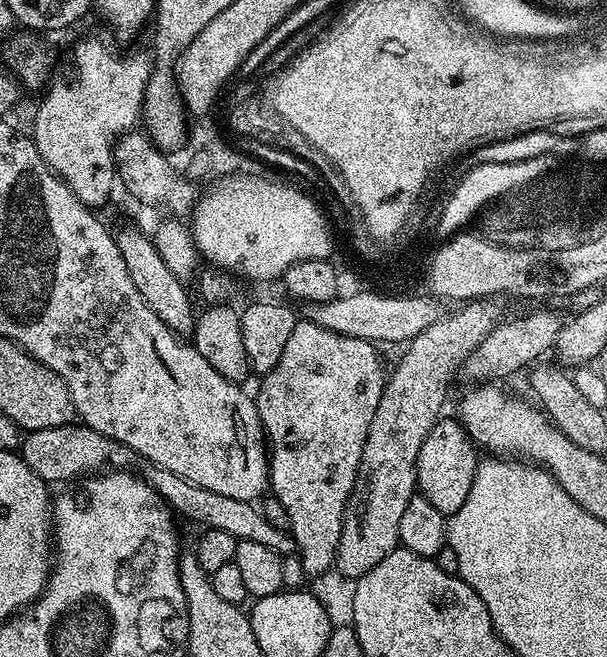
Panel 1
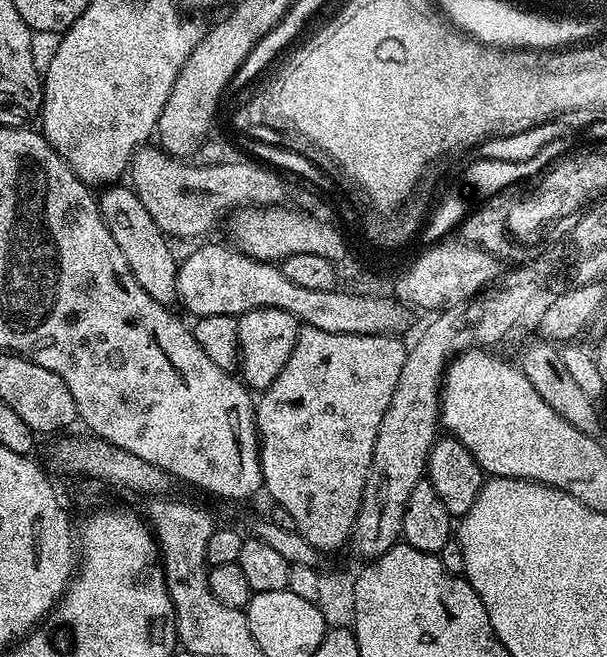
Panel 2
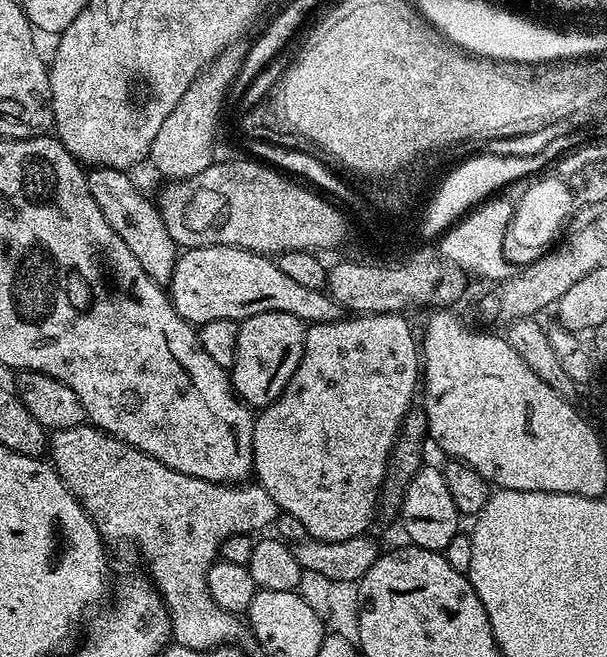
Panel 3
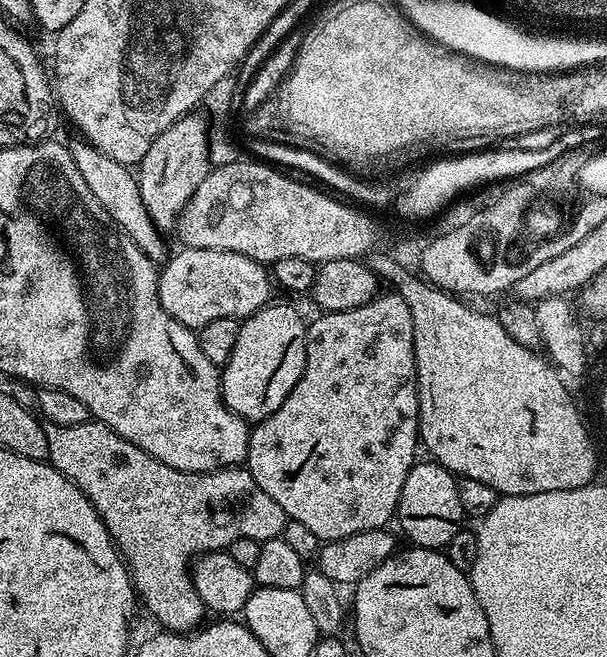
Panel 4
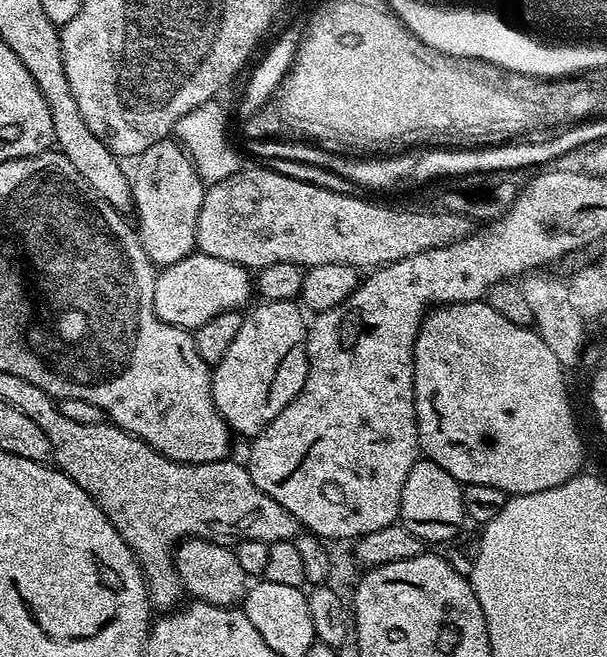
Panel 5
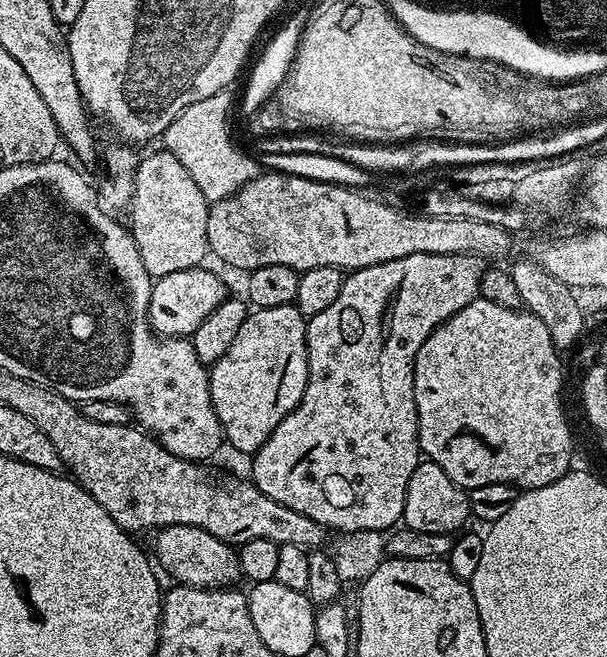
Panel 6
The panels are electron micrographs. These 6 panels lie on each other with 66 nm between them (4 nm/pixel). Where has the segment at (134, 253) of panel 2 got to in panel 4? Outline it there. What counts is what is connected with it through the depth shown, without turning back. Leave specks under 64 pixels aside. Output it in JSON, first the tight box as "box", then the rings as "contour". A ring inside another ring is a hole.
{"box":[70,138,166,262],"contour":[[[76,138],[76,141],[70,144],[70,151],[74,158],[74,166],[78,166],[78,174],[86,178],[86,186],[90,186],[94,198],[102,202],[102,210],[106,210],[112,221],[124,229],[126,235],[134,242],[134,246],[138,246],[138,250],[146,254],[146,258],[153,262],[163,261],[166,256],[166,251],[164,252],[166,236],[154,226],[146,205],[142,203],[142,190],[137,173],[127,164],[114,162],[110,154],[102,154],[102,150],[98,150],[83,138]]]}

